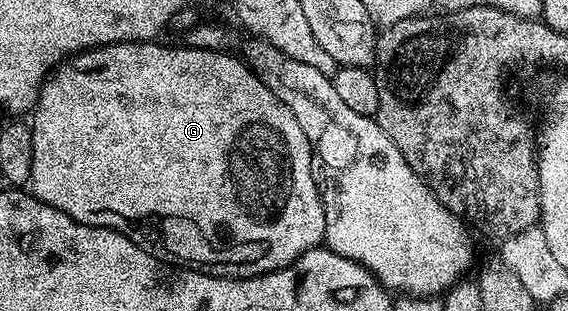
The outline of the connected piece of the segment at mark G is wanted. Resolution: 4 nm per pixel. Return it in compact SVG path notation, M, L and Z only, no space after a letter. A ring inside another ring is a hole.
M147 40L144 42L117 42L111 46L95 46L92 50L84 50L80 54L67 58L43 81L38 91L38 105L32 111L34 139L32 140L32 176L28 186L34 197L40 199L44 204L48 204L52 208L72 216L72 220L76 220L80 224L106 226L109 230L118 230L121 234L126 234L137 246L142 246L145 250L149 250L154 257L162 259L167 264L177 264L182 268L197 268L203 274L215 274L217 278L254 278L258 274L271 274L273 270L292 265L300 256L304 256L304 252L319 249L323 245L326 236L322 195L319 194L312 176L310 141L308 136L304 136L304 128L300 128L300 123L296 120L296 116L292 116L288 104L284 104L276 97L250 71L250 67L246 65L241 57L235 56L233 58L232 55L226 54L227 52L222 50L196 50L193 48L177 50L174 46L161 46L160 43L161 41L158 40Z

